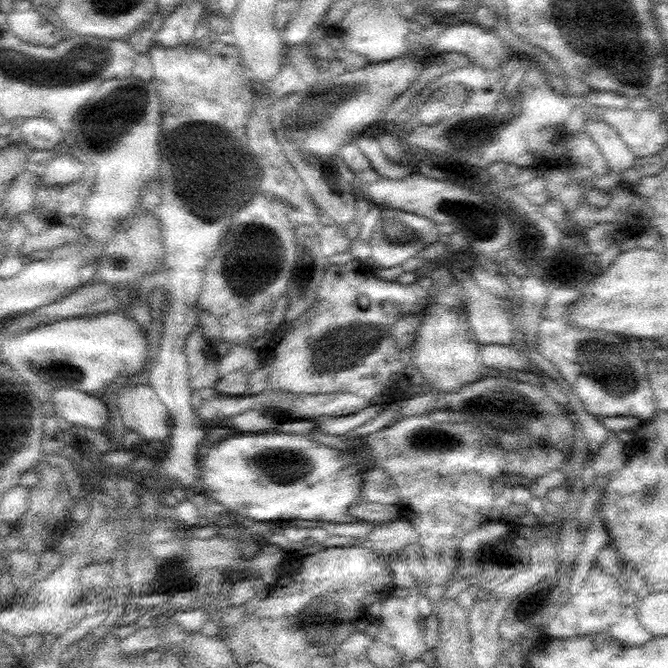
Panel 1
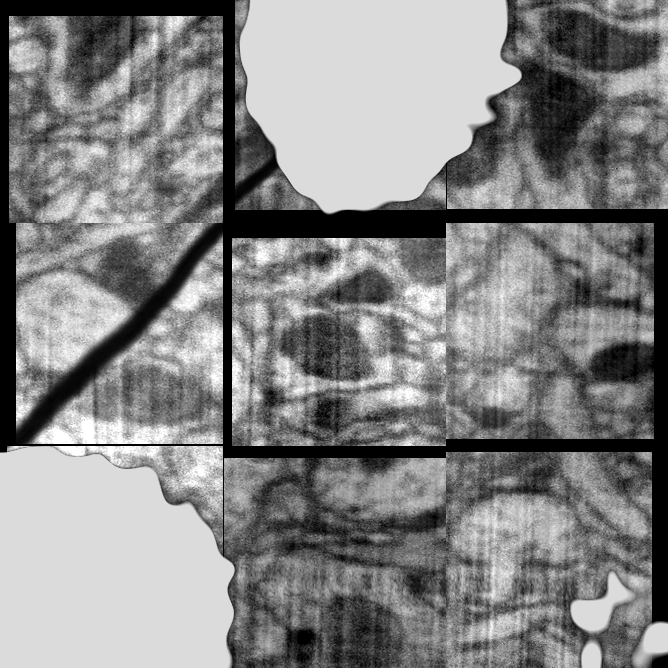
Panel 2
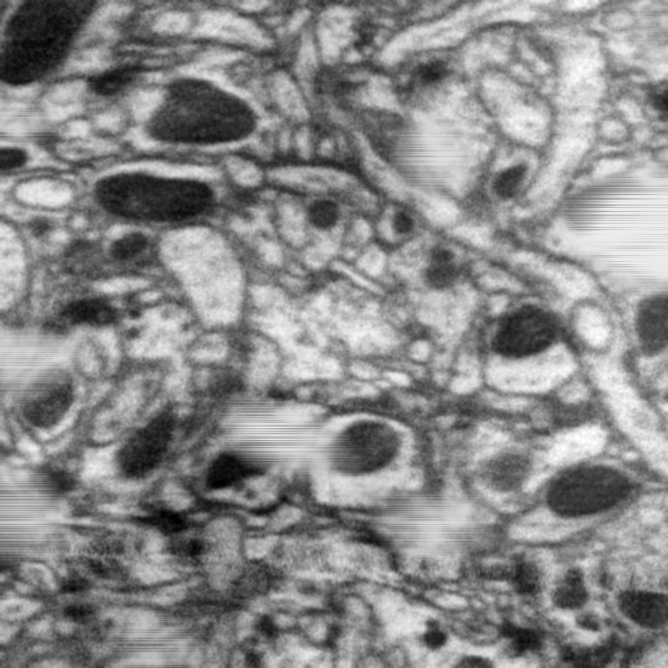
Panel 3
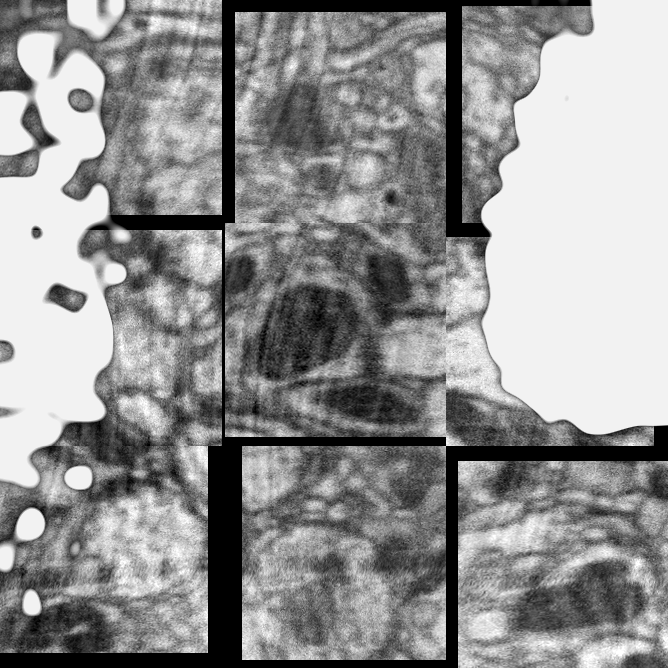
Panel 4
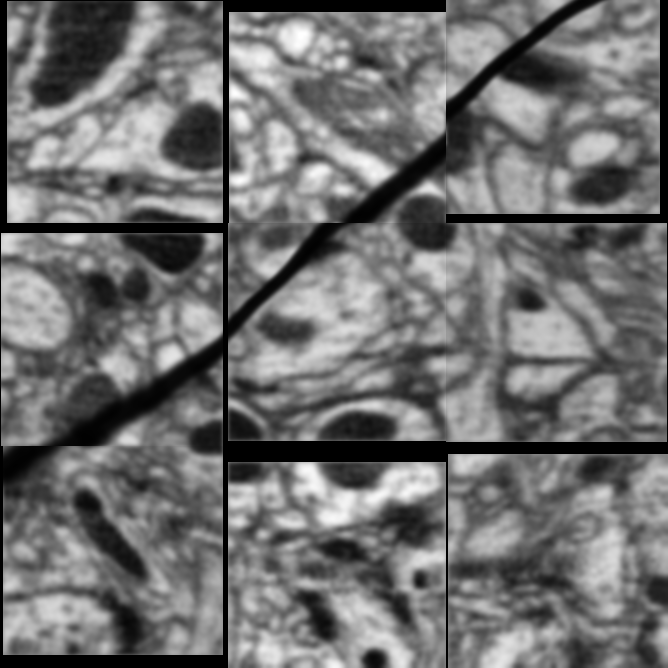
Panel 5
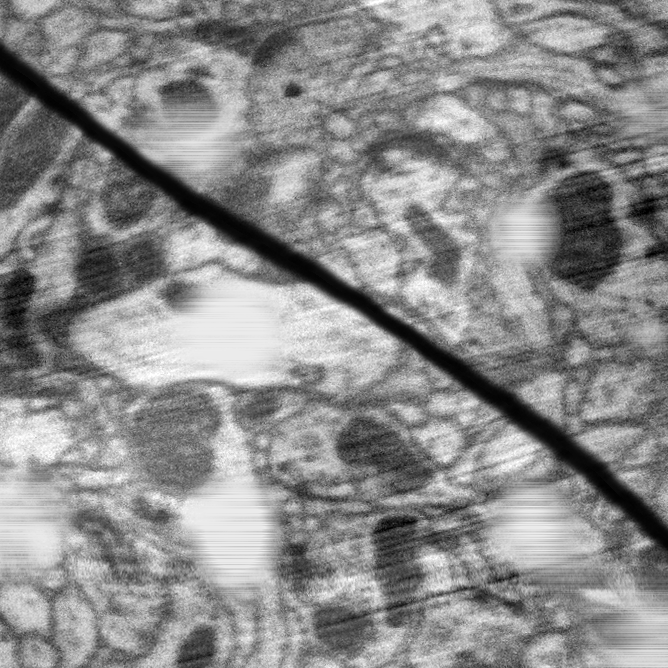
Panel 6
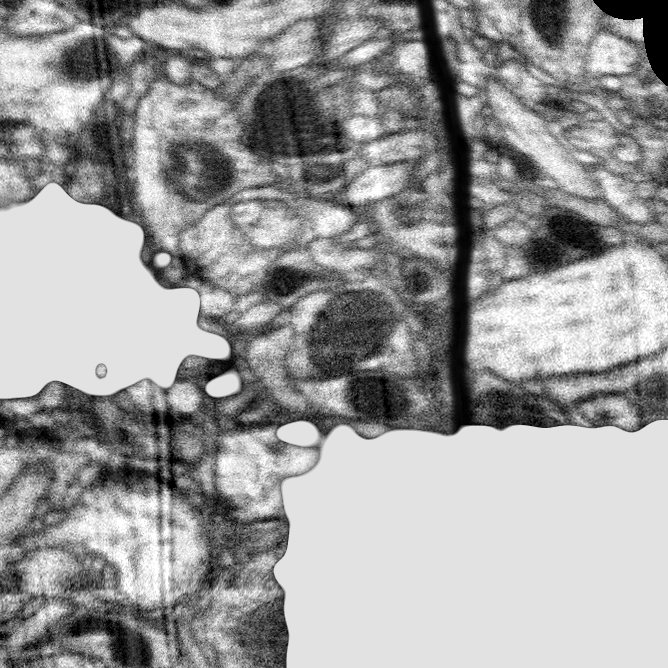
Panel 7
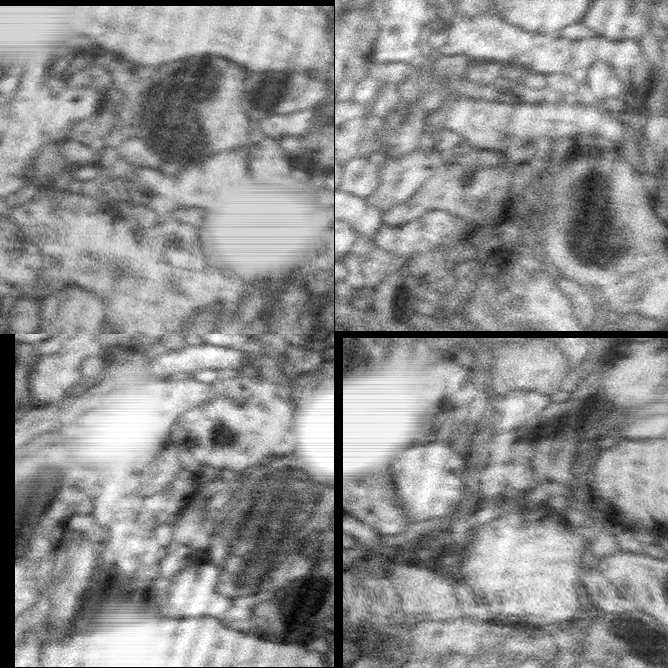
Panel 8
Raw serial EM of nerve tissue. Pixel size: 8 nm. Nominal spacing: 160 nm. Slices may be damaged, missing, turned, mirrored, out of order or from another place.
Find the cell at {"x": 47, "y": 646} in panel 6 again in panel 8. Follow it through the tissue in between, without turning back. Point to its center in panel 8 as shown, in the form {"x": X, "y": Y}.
{"x": 23, "y": 318}

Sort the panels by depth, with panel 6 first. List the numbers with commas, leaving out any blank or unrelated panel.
6, 8, 4, 7, 2, 1, 5, 3

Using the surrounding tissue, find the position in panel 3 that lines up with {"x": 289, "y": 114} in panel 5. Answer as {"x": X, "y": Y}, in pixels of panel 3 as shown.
{"x": 300, "y": 91}

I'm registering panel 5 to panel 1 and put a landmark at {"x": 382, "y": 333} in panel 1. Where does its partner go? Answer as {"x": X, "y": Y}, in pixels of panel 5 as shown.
{"x": 260, "y": 327}

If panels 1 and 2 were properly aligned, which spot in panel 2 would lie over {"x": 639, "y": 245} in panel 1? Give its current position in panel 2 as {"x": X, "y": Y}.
{"x": 56, "y": 263}

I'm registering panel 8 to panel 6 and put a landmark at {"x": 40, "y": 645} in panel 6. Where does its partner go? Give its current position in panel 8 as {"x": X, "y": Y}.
{"x": 38, "y": 325}

